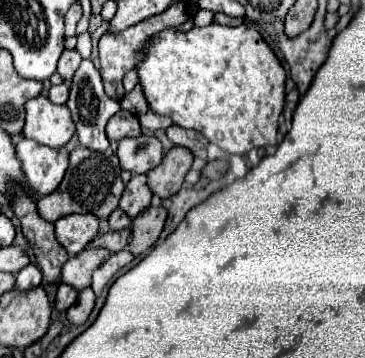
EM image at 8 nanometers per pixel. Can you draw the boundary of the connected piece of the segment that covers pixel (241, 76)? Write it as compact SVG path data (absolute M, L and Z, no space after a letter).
M210 24L206 28L194 26L188 32L180 32L178 28L166 28L154 34L150 40L146 40L140 52L142 60L138 60L134 70L138 72L142 92L152 112L168 116L174 124L182 128L198 130L212 144L220 146L220 150L228 154L244 156L250 148L276 144L278 118L282 114L286 94L284 92L286 72L256 28L250 28L246 24L242 26Z

